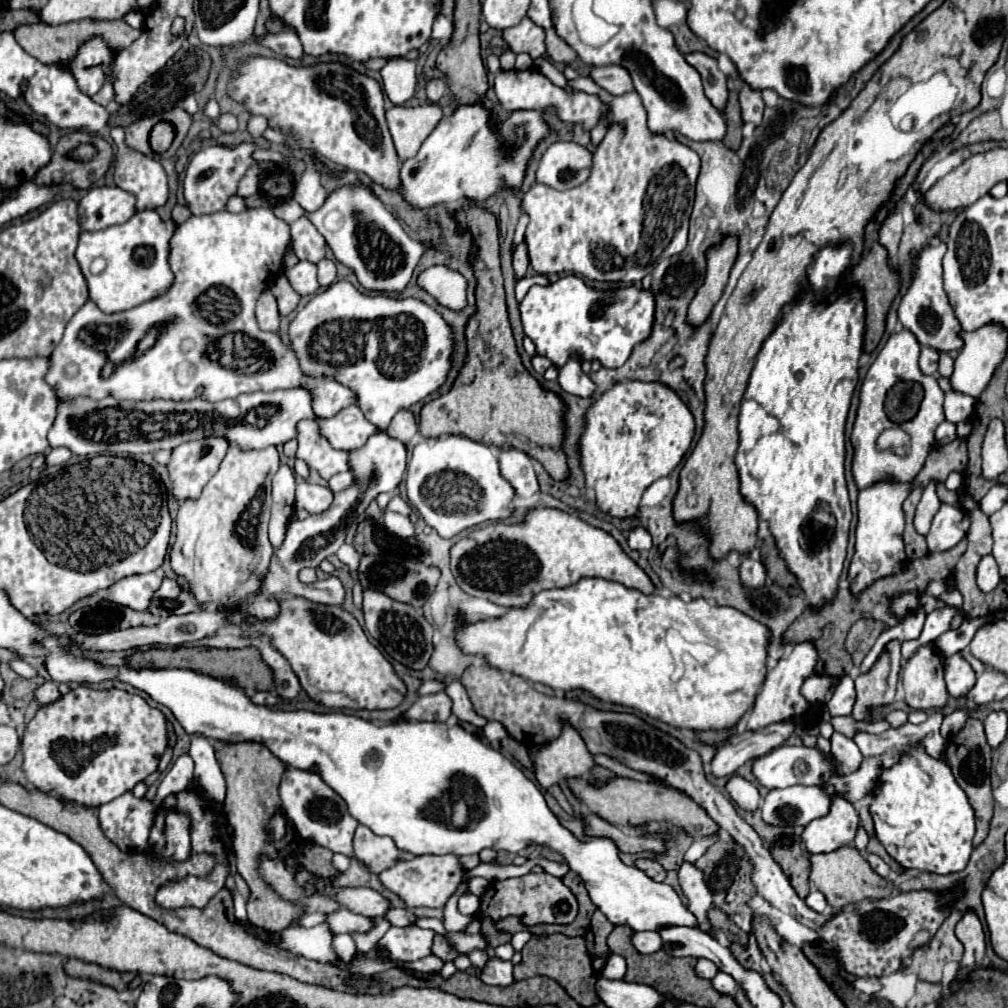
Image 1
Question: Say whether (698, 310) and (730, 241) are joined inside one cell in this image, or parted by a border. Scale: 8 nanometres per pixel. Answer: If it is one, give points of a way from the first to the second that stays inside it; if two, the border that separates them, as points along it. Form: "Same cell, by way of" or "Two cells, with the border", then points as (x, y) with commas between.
Same cell, by way of (704, 298)

